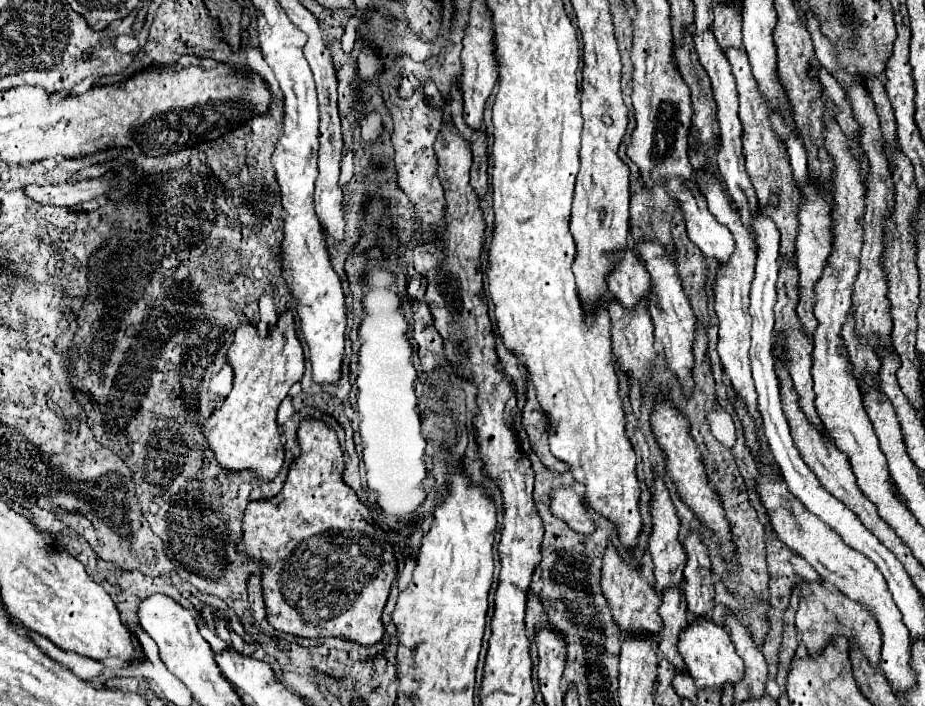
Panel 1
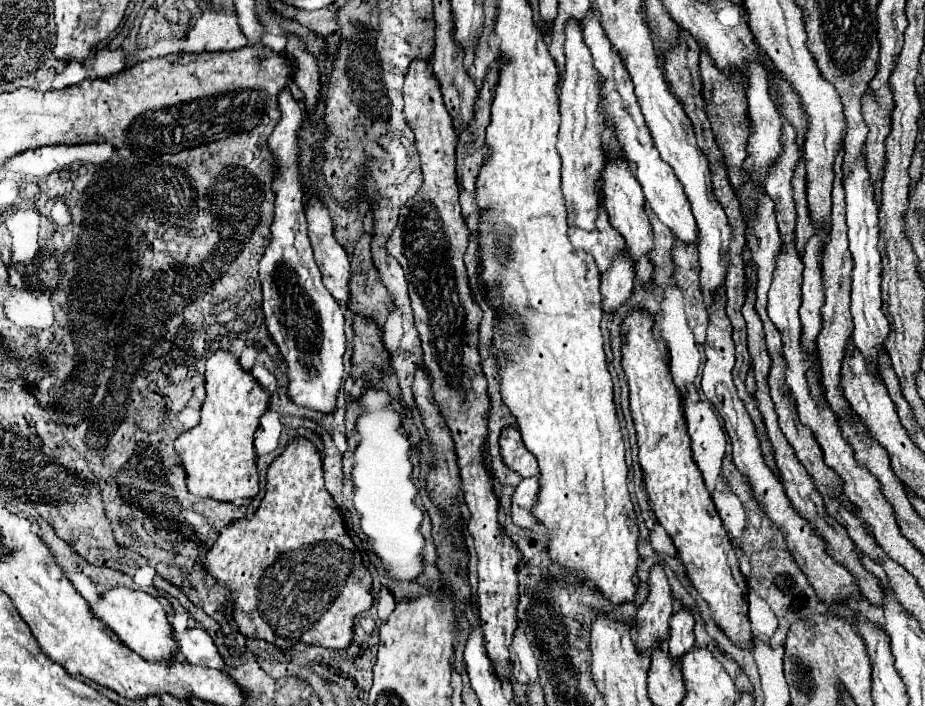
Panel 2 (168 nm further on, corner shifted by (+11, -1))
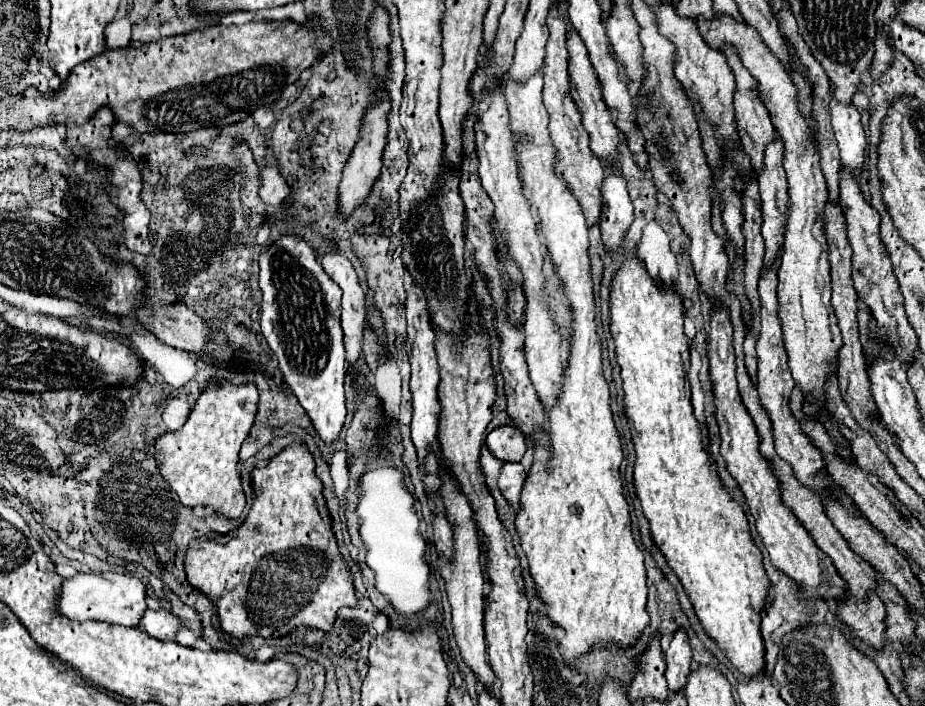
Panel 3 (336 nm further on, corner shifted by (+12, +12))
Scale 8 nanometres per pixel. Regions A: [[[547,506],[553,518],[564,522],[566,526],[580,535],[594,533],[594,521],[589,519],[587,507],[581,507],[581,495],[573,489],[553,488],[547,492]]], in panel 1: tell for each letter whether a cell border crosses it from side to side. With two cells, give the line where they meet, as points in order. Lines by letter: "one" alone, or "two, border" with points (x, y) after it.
A: one

